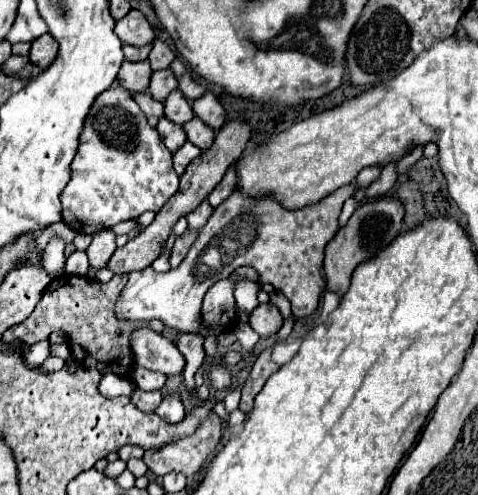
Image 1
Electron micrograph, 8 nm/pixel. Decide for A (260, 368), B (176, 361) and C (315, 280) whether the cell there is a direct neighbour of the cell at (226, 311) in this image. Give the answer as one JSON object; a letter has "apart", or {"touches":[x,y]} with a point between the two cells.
{"A":"apart","B":"apart","C":{"touches":[206,293]}}

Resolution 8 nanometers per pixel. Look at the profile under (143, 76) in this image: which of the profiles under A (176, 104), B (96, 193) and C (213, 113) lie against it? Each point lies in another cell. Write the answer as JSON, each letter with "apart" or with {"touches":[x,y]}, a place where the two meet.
{"A":"apart","B":{"touches":[124,87]},"C":"apart"}

